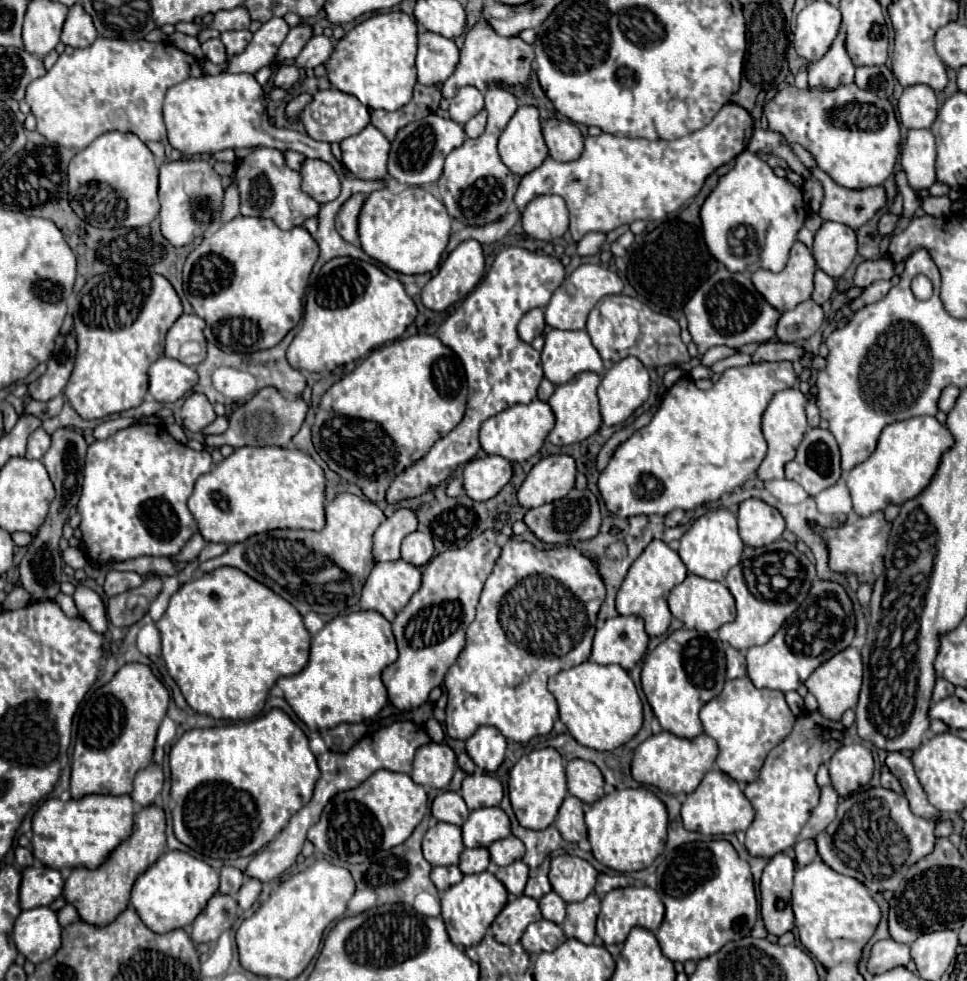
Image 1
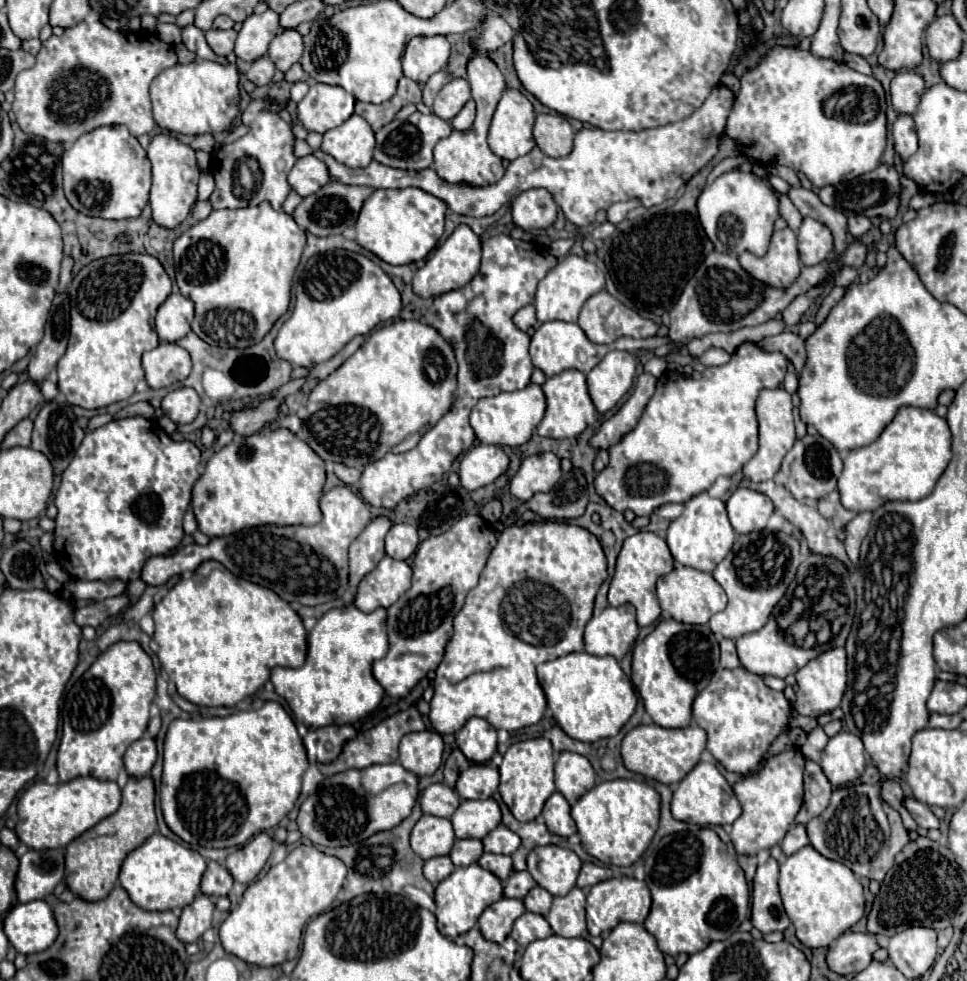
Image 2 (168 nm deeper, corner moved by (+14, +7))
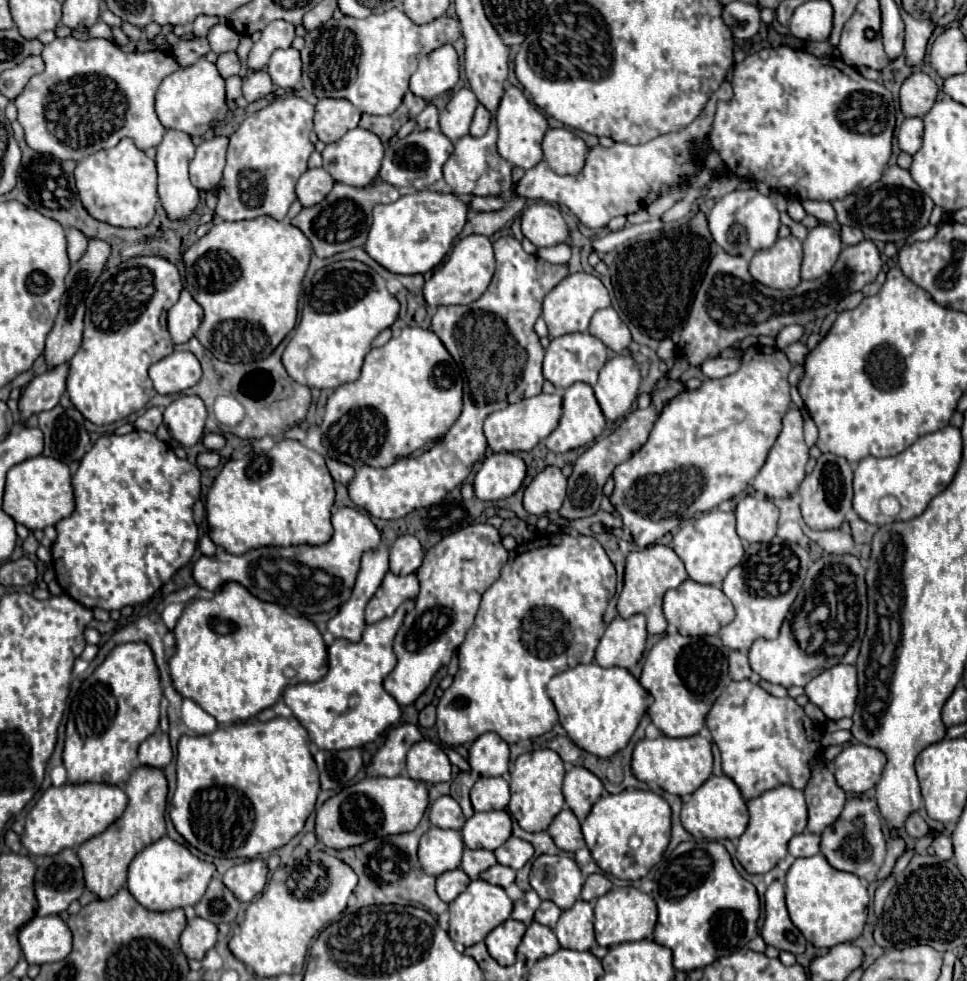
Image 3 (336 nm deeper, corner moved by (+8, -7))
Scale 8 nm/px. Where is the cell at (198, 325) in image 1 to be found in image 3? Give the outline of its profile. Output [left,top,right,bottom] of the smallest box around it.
[167,288,203,344]

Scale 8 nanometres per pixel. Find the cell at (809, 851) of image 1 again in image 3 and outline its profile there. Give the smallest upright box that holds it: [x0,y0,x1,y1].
[789,832,821,858]

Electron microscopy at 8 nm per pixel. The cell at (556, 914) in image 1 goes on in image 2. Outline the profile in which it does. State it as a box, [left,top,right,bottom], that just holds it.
[523,886,553,916]

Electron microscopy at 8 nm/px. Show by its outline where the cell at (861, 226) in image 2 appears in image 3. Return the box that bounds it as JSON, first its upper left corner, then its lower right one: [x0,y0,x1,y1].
[841,226,865,246]

